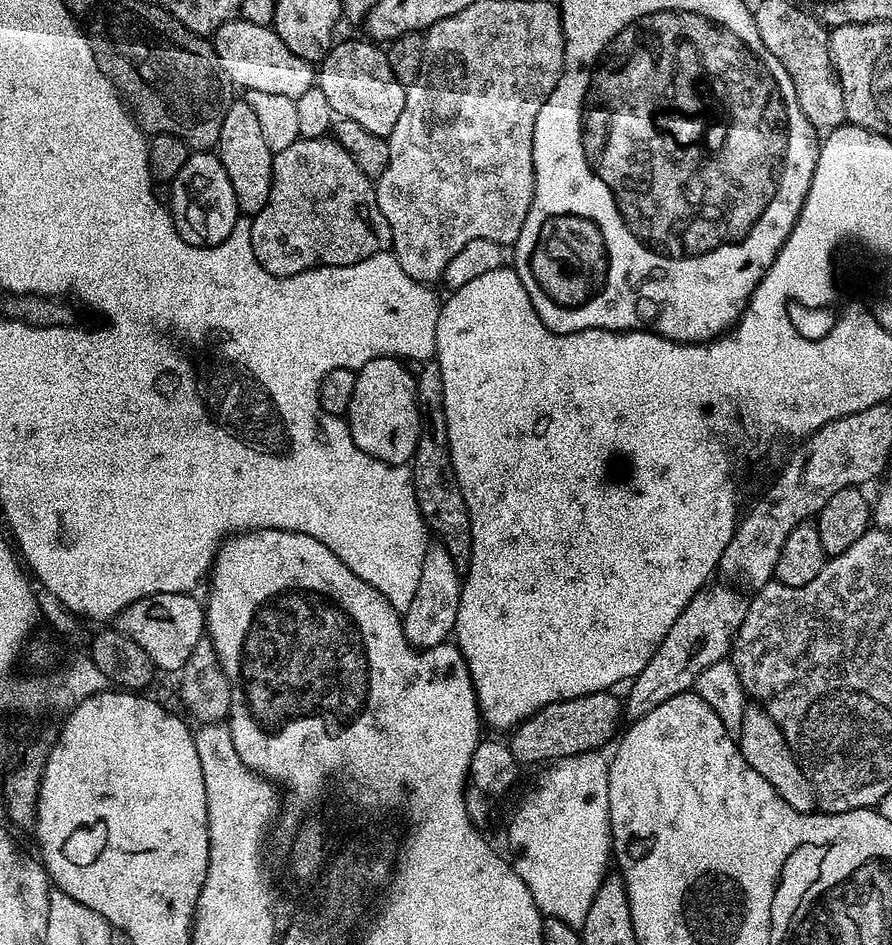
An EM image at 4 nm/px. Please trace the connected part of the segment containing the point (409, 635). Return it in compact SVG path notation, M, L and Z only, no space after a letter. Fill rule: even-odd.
M439 542L433 543L426 550L426 558L422 558L422 578L418 578L414 602L410 602L410 610L402 613L404 637L413 648L427 650L445 643L453 635L458 618L461 583L461 569L456 567Z

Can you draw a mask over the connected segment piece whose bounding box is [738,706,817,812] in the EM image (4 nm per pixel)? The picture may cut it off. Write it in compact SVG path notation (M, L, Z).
M745 707L738 743L746 762L750 762L750 766L754 766L754 770L758 770L758 774L762 774L762 778L766 778L766 782L770 782L770 786L778 790L781 798L790 806L794 806L794 810L810 812L817 807L816 791L810 786L806 774L802 774L796 757L792 755L786 742L784 731L776 725L774 718L770 718L770 714L764 712L763 707Z

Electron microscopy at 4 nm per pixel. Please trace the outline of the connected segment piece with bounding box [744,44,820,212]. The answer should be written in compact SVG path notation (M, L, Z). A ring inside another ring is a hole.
M752 44L752 48L744 48L744 52L748 52L748 60L756 64L756 76L752 76L752 84L764 84L764 100L760 100L760 108L764 108L764 120L768 120L768 128L772 128L772 132L784 140L780 168L776 168L776 180L772 180L772 184L776 184L776 192L768 196L768 212L800 212L806 202L820 153L817 129L812 127L798 104L790 74L766 46L756 48L756 44Z

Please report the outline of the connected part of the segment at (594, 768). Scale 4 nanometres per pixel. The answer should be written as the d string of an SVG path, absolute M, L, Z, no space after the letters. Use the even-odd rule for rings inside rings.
M603 751L579 752L577 756L567 756L555 761L552 768L540 780L540 785L525 798L520 804L520 809L512 816L508 824L508 844L516 857L511 857L511 867L516 869L516 876L522 878L525 889L532 896L532 903L545 917L553 916L570 926L583 929L586 914L590 914L590 902L594 902L594 894L598 894L598 886L604 881L606 873L610 868L610 857L612 856L612 831L610 830L610 794L608 793L608 766L610 763Z

